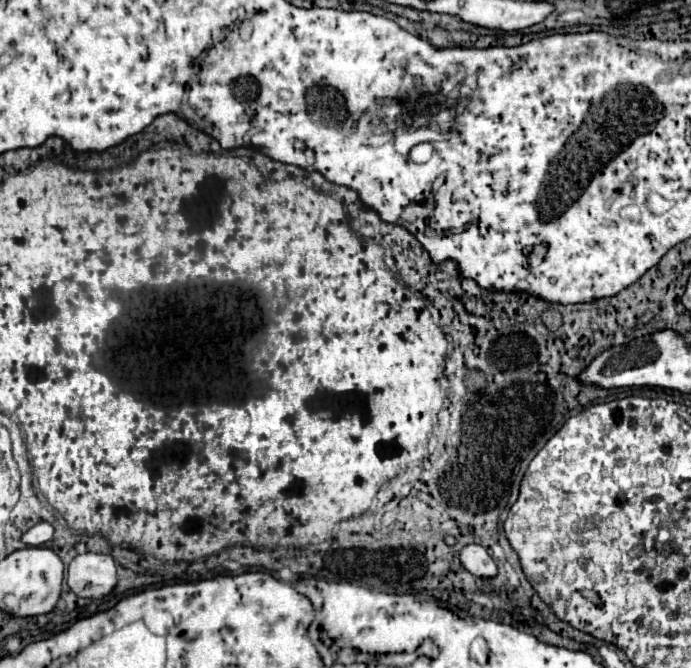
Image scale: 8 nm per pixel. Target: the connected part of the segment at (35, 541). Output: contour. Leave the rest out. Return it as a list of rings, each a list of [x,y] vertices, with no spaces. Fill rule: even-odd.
[[[38,523],[24,533],[24,543],[26,545],[44,545],[46,541],[52,539],[52,535],[54,535],[54,527],[50,523]]]

